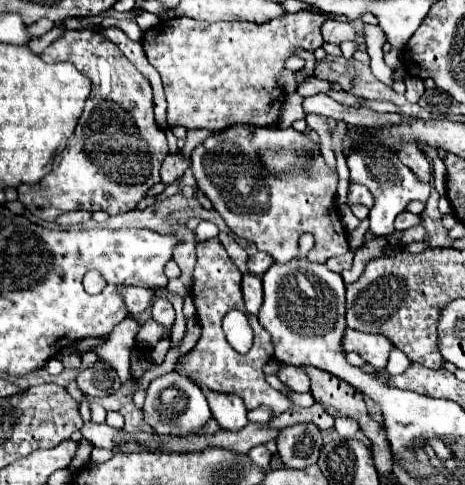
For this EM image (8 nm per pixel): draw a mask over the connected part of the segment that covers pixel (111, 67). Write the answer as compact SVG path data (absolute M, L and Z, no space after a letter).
M64 31L52 45L40 53L42 61L56 63L68 61L76 65L82 75L92 83L92 91L86 99L84 113L76 125L76 133L70 137L66 149L58 155L52 171L38 185L20 185L18 201L30 211L30 215L42 221L54 221L56 215L68 211L106 211L108 215L120 215L132 211L148 193L148 189L160 183L160 165L168 155L168 141L164 131L154 121L152 111L152 87L150 81L124 57L124 53L96 31Z

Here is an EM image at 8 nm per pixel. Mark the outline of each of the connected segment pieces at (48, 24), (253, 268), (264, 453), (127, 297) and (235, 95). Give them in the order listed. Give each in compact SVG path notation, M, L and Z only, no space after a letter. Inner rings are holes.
M40 19L38 23L28 25L26 29L28 29L28 33L30 33L32 37L40 37L40 35L44 35L46 31L50 31L52 27L54 27L54 23L52 23L52 21L48 21L48 19Z
M256 253L256 255L248 257L248 263L246 263L246 265L248 265L248 271L250 271L250 273L262 277L262 275L270 269L272 263L274 263L274 261L270 259L270 255L266 255L266 253Z
M260 445L260 447L254 447L252 451L250 451L250 457L252 457L252 461L256 463L256 465L260 465L260 467L268 467L268 463L270 463L270 451L264 447L264 445Z
M124 287L122 295L124 295L124 301L126 301L130 315L146 311L152 305L152 299L154 299L154 291L144 289L144 287Z
M308 11L272 19L270 23L264 23L264 25L256 25L248 21L208 23L192 17L160 21L156 27L144 33L142 47L150 65L162 77L164 93L168 101L170 127L184 125L186 129L222 131L234 123L250 123L250 125L262 125L262 127L278 125L280 109L284 103L284 91L278 83L278 77L284 71L284 61L292 57L298 49L312 53L314 49L322 47L324 39L322 39L320 27L324 21L326 17L322 13L308 13Z

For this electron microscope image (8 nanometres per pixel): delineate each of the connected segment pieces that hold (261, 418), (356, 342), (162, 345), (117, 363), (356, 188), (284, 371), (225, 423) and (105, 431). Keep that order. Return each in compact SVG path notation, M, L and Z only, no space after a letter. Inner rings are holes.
M258 407L254 411L248 411L250 423L268 423L274 417L274 411L270 407Z
M346 329L342 345L344 345L344 351L356 351L376 369L386 367L388 355L394 349L394 345L384 335L368 335L354 329Z
M162 339L162 341L158 341L158 345L150 351L152 361L154 361L156 365L162 365L162 361L164 361L164 357L166 357L168 349L170 349L170 339Z
M126 317L122 323L114 327L108 341L104 341L100 347L94 349L100 359L110 363L118 371L122 383L130 379L130 353L136 345L138 331L140 331L140 323L132 317Z
M350 183L348 203L350 203L350 205L352 205L352 203L362 203L362 205L366 205L366 207L372 207L372 205L374 205L374 197L372 197L372 193L368 191L368 187Z
M292 365L280 367L278 379L280 379L290 391L296 391L296 393L308 393L308 391L310 391L310 379L308 379L306 371L300 369L300 367L292 367Z
M199 380L196 381L202 393L208 399L210 411L214 415L214 419L226 429L226 431L238 431L242 429L248 421L246 421L246 407L244 401L236 395L220 395L214 391L208 391Z
M84 423L84 427L82 427L80 431L82 431L82 437L84 437L84 439L88 439L88 441L92 441L96 447L104 447L104 449L114 449L114 447L118 447L118 445L124 445L124 439L128 437L126 431L114 429L114 427L106 425L106 423L102 423L102 425L98 425L98 423ZM116 431L122 433L122 441L120 441L118 445L114 445L114 441L112 441L112 437L114 437Z

